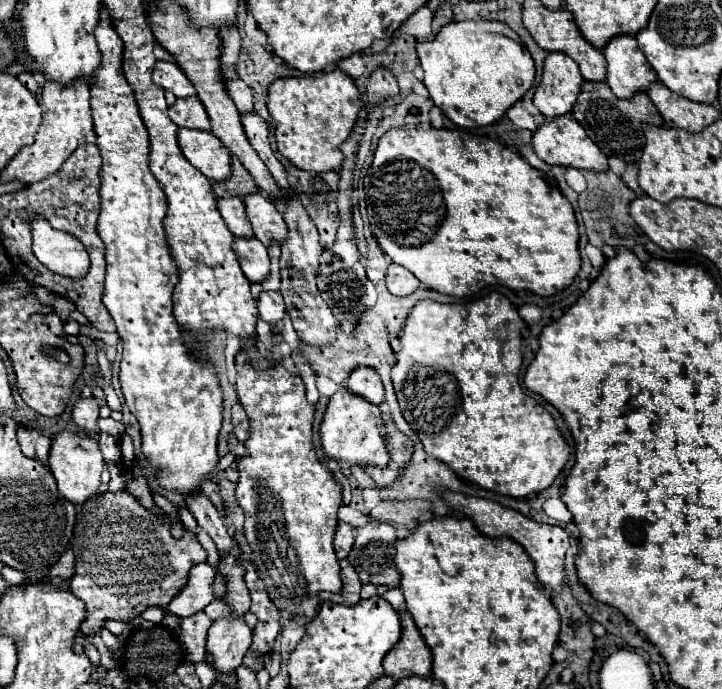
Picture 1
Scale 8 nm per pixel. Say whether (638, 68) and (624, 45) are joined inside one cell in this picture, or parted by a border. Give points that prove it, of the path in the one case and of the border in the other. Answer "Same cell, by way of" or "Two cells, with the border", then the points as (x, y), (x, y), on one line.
Same cell, by way of (619, 55)

